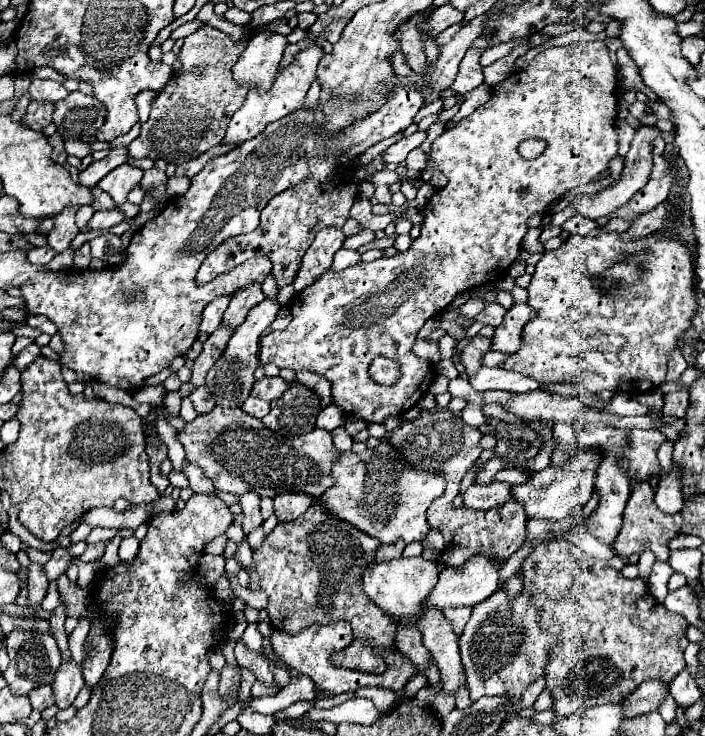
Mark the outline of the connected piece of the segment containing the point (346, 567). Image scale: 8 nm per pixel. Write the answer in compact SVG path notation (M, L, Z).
M315 502L303 516L299 516L295 522L291 522L291 524L287 524L287 526L277 526L267 538L265 538L265 542L263 542L263 546L259 548L259 550L255 550L253 552L253 558L255 558L255 570L259 572L259 576L261 576L261 588L267 592L267 596L269 596L269 604L267 604L267 612L269 612L269 620L271 620L271 624L277 628L277 630L281 630L281 632L287 632L287 634L297 634L297 632L301 632L301 626L313 626L313 624L333 624L335 620L347 620L347 622L351 622L351 628L353 628L353 644L351 646L347 646L344 650L335 653L332 656L333 664L336 666L345 666L345 668L355 668L355 670L363 670L363 672L373 672L373 674L381 674L381 672L385 672L385 660L383 660L383 656L377 652L377 648L395 648L395 622L385 614L385 612L379 612L379 608L367 598L367 594L363 592L363 572L365 572L365 568L369 566L369 564L373 564L375 562L375 552L377 552L377 546L379 546L381 542L377 542L375 538L371 538L371 536L367 536L365 532L359 532L359 528L355 528L353 524L347 524L345 520L337 520L337 516L331 516L331 512L327 512L325 508L323 508L323 504L319 504L319 502Z

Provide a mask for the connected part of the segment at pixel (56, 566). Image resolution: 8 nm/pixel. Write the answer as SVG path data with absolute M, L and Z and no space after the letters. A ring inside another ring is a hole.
M57 548L57 550L53 550L49 562L45 562L43 570L45 570L45 574L47 574L51 580L55 580L61 572L67 570L69 560L71 560L71 554L69 554L65 548Z

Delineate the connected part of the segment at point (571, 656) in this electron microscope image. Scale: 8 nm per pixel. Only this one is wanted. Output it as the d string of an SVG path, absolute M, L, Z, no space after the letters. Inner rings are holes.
M551 540L549 544L539 544L525 558L523 570L523 592L529 592L537 606L541 608L539 622L545 632L555 636L553 658L547 666L547 690L553 694L555 704L553 710L561 716L579 712L583 708L591 708L607 702L621 702L629 694L637 690L641 682L661 678L671 682L683 668L685 658L683 652L689 646L685 636L689 624L683 616L675 612L667 612L667 608L655 600L649 590L649 574L655 564L655 556L651 552L643 552L639 558L639 576L629 580L617 570L601 564L601 560L585 554L573 542Z

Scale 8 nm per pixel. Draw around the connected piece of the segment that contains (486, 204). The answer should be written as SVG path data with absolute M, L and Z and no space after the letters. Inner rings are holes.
M591 40L591 42L575 42L575 44L569 44L569 46L561 46L561 48L549 48L545 52L541 52L539 56L535 56L535 60L525 68L525 70L519 70L515 74L511 74L507 80L503 80L501 84L495 86L495 92L493 96L483 104L479 106L471 116L463 118L455 128L449 128L445 130L435 142L433 142L433 160L435 160L435 166L449 178L447 186L437 190L429 202L423 206L423 224L421 224L421 234L419 238L415 238L411 242L411 248L407 252L397 252L395 256L391 258L379 258L379 260L373 260L373 262L359 262L347 270L341 270L341 272L333 272L333 270L327 270L317 282L313 282L311 286L307 286L301 294L295 294L295 298L291 300L291 324L287 326L287 330L283 332L271 332L267 334L265 338L261 338L261 350L259 350L259 360L263 364L271 362L271 364L277 364L279 368L291 368L291 370L299 370L299 368L309 368L317 374L323 374L329 382L331 382L331 396L333 396L333 404L337 404L343 412L347 414L355 414L367 422L383 422L387 416L399 416L401 412L409 410L415 406L415 402L429 390L431 382L435 380L437 372L431 370L431 362L429 360L423 360L419 358L415 352L413 352L413 344L417 340L417 334L419 330L423 328L423 324L429 320L429 318L435 318L441 314L441 310L445 310L451 300L461 294L461 292L467 292L469 288L477 288L477 286L483 286L487 282L493 282L501 276L507 274L507 268L515 262L519 250L521 250L521 240L523 236L527 234L527 220L531 216L537 216L537 214L545 214L545 210L555 202L559 200L561 196L565 196L569 190L573 188L579 188L583 184L589 184L593 182L603 170L607 170L607 164L609 160L617 154L619 146L617 146L617 128L615 128L615 120L617 120L617 104L619 104L619 96L617 96L617 70L609 58L609 48L603 40ZM527 138L539 138L539 140L545 140L547 142L547 148L545 152L535 158L533 162L527 162L519 156L517 152L517 146L527 140ZM375 356L389 356L393 360L397 360L401 364L401 380L395 384L395 386L379 386L375 384L373 380L369 380L369 374L367 374L367 368L371 364L371 360Z

